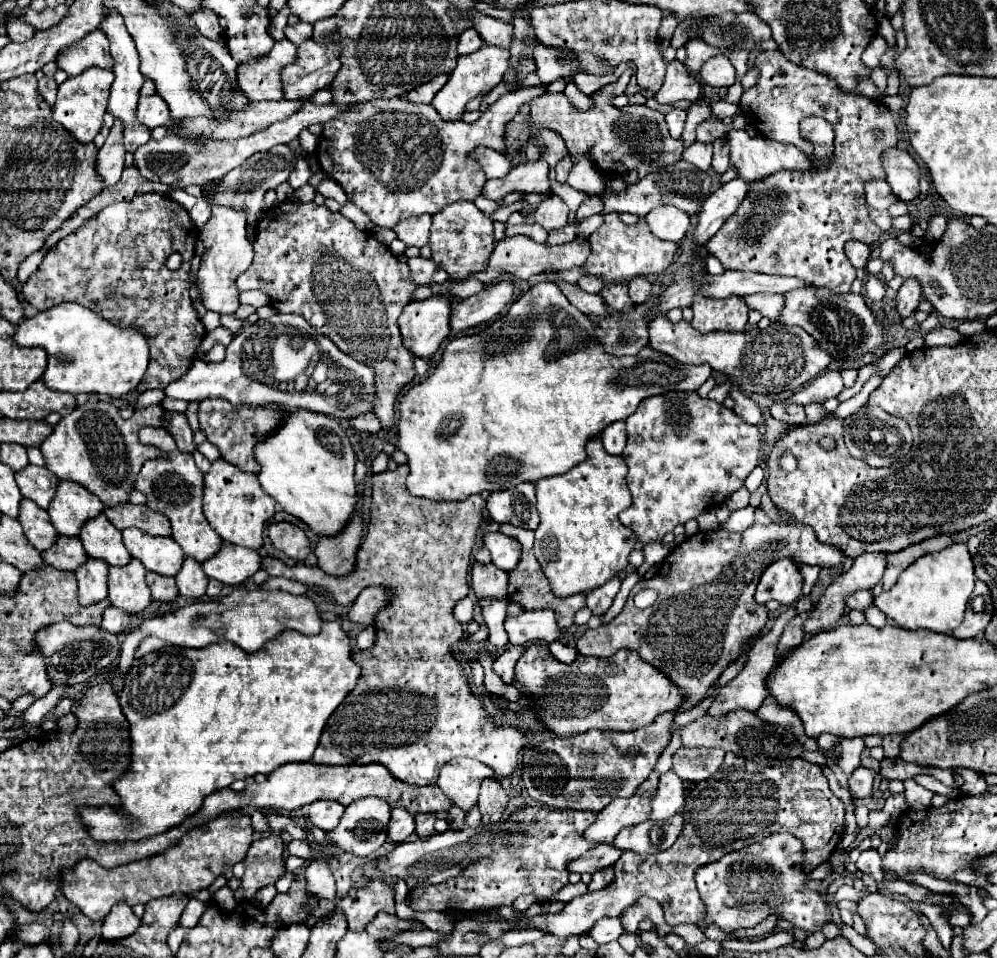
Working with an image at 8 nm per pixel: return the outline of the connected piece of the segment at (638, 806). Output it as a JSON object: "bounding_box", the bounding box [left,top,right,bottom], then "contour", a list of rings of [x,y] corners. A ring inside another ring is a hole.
{"bounding_box":[587,770,659,844],"contour":[[[653,770],[651,776],[635,790],[631,798],[615,798],[609,806],[605,806],[597,814],[595,824],[587,828],[587,840],[609,844],[613,842],[613,838],[621,828],[649,820],[651,800],[657,792],[657,786],[659,786],[659,772]]]}

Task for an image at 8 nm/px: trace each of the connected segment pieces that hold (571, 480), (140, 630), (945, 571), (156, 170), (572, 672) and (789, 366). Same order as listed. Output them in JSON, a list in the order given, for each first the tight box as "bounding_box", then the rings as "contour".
[{"bounding_box":[535,438,637,598],"contour":[[[591,438],[587,442],[587,460],[583,460],[561,476],[549,476],[535,482],[537,512],[541,518],[535,530],[535,556],[543,572],[549,576],[549,584],[555,596],[563,598],[583,590],[593,590],[627,566],[627,558],[637,540],[633,538],[633,532],[617,520],[617,514],[631,504],[631,492],[627,488],[625,476],[627,464],[623,456],[613,456],[605,452],[601,440]]]},{"bounding_box":[120,590,321,671],"contour":[[[233,590],[229,596],[217,600],[203,600],[169,612],[165,616],[157,616],[151,620],[143,620],[139,626],[131,628],[125,634],[121,644],[120,664],[122,671],[128,671],[134,663],[135,648],[139,642],[153,634],[163,638],[173,646],[187,648],[203,648],[215,642],[231,642],[245,652],[257,652],[267,640],[275,638],[283,630],[299,630],[301,634],[317,634],[321,628],[319,612],[311,598],[293,596],[289,592],[267,592],[267,590]]]},{"bounding_box":[873,544,975,634],"contour":[[[951,544],[939,552],[921,556],[899,576],[897,584],[875,596],[873,604],[895,620],[901,628],[917,630],[927,628],[931,632],[951,634],[963,620],[967,602],[975,584],[973,562],[965,544]]]},{"bounding_box":[135,102,351,188],"contour":[[[307,102],[301,112],[297,112],[295,116],[281,120],[279,124],[271,124],[269,128],[255,132],[247,138],[239,138],[239,140],[227,140],[227,142],[205,142],[201,146],[183,142],[179,136],[169,134],[163,140],[149,140],[145,146],[139,146],[135,152],[135,166],[141,170],[141,176],[151,180],[151,182],[163,182],[163,184],[171,184],[173,188],[185,188],[187,184],[197,184],[201,186],[205,180],[215,180],[221,178],[223,174],[227,174],[231,168],[237,168],[239,164],[243,164],[251,154],[255,152],[267,152],[269,148],[277,146],[277,144],[289,144],[293,138],[299,136],[299,132],[303,128],[309,128],[311,124],[325,124],[329,120],[335,120],[339,116],[343,116],[345,112],[351,110],[351,104],[311,104]]]},{"bounding_box":[515,644,681,738],"contour":[[[529,644],[515,664],[515,680],[537,720],[559,738],[587,730],[629,732],[651,724],[659,714],[679,708],[681,692],[661,672],[643,662],[633,650],[619,650],[611,658],[577,656],[573,664],[555,660],[545,644]]]},{"bounding_box":[649,316,831,396],"contour":[[[657,316],[651,322],[651,328],[649,328],[649,344],[657,352],[673,356],[675,360],[679,360],[683,364],[709,364],[713,370],[725,372],[729,382],[745,394],[755,392],[755,394],[783,394],[783,396],[789,396],[791,392],[799,390],[803,384],[813,380],[817,374],[821,374],[831,362],[827,352],[823,352],[819,348],[819,344],[815,344],[815,340],[807,332],[803,332],[803,328],[785,326],[785,324],[777,324],[777,322],[769,324],[769,328],[765,328],[765,330],[759,330],[757,326],[753,326],[751,330],[745,330],[745,332],[709,332],[709,334],[701,334],[699,330],[695,330],[691,324],[687,324],[683,320],[679,324],[671,324],[665,316]]]}]

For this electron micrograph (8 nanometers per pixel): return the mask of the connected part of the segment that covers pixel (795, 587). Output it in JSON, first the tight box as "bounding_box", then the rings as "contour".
{"bounding_box":[755,558,803,606],"contour":[[[789,558],[777,560],[775,564],[771,564],[759,584],[757,584],[757,592],[755,592],[755,600],[759,604],[767,604],[769,600],[777,600],[785,606],[797,602],[797,598],[801,596],[801,588],[803,588],[803,576],[801,572],[795,572],[795,564]]]}

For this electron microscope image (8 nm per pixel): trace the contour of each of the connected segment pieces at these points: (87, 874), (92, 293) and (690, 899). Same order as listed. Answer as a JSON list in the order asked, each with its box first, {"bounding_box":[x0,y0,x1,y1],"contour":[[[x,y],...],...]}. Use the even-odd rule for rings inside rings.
[{"bounding_box":[59,810,253,920],"contour":[[[231,810],[227,816],[219,816],[207,824],[201,824],[187,832],[179,844],[173,848],[149,856],[145,860],[129,862],[117,868],[101,868],[89,858],[79,860],[73,868],[63,870],[59,876],[59,888],[69,902],[73,902],[87,918],[103,920],[111,906],[117,902],[147,904],[149,900],[157,900],[171,894],[193,894],[201,888],[213,884],[213,880],[223,874],[225,864],[241,862],[247,856],[247,850],[253,842],[251,838],[251,818],[247,814],[239,814],[239,810]]]},{"bounding_box":[21,194,205,392],"contour":[[[141,194],[131,202],[107,206],[85,226],[61,238],[57,246],[49,250],[37,272],[21,286],[21,294],[37,310],[47,310],[63,302],[77,302],[119,328],[139,330],[147,338],[151,352],[149,368],[143,382],[139,382],[139,392],[165,388],[171,380],[177,380],[189,370],[197,356],[201,338],[205,336],[205,326],[189,298],[189,262],[195,254],[195,242],[197,226],[193,226],[193,220],[181,204],[163,194]],[[171,252],[179,252],[183,256],[179,270],[165,268],[165,260]]]},{"bounding_box":[513,758,845,938],"contour":[[[801,758],[755,764],[751,770],[723,766],[715,776],[695,784],[687,792],[681,814],[683,828],[671,848],[657,854],[623,852],[613,866],[615,880],[607,888],[573,898],[559,914],[519,918],[513,922],[513,928],[529,924],[563,938],[583,934],[603,916],[623,916],[623,912],[641,896],[657,900],[665,912],[667,924],[671,926],[699,924],[707,914],[693,882],[693,872],[699,866],[699,860],[721,858],[733,850],[757,844],[775,832],[789,832],[803,842],[803,870],[809,872],[815,868],[815,862],[821,864],[829,860],[845,832],[845,804],[829,790],[821,768]]]}]

